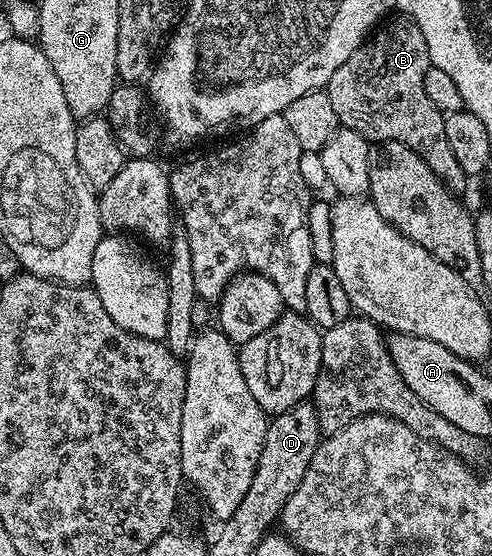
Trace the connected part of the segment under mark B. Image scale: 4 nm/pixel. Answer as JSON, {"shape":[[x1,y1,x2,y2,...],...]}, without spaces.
{"shape":[[399,20,377,28,358,51,334,71,326,86,334,115,338,115,343,128,358,131,369,142,393,141,410,147,451,193,464,195,470,179,446,139,445,114,440,113,426,95,424,80,430,64,426,38,412,21]]}

